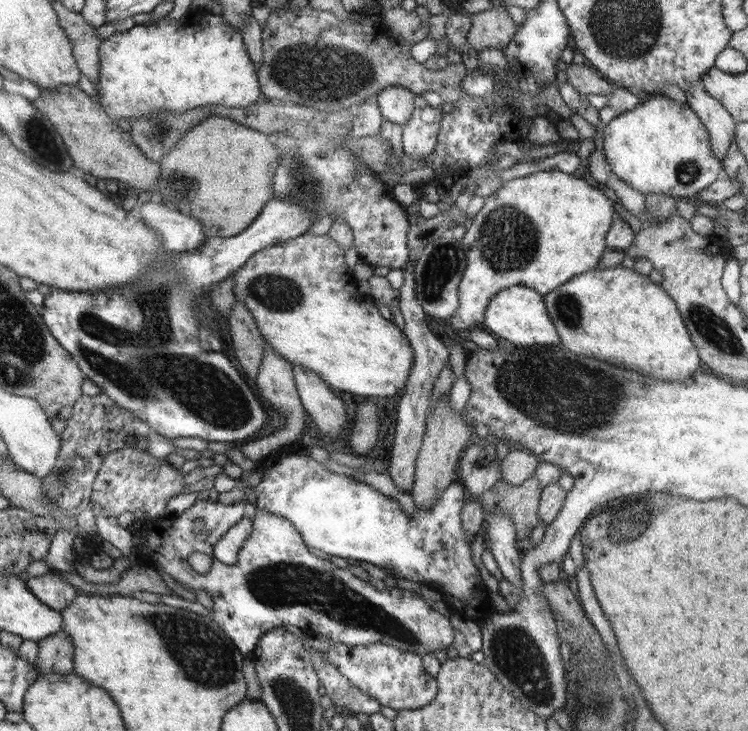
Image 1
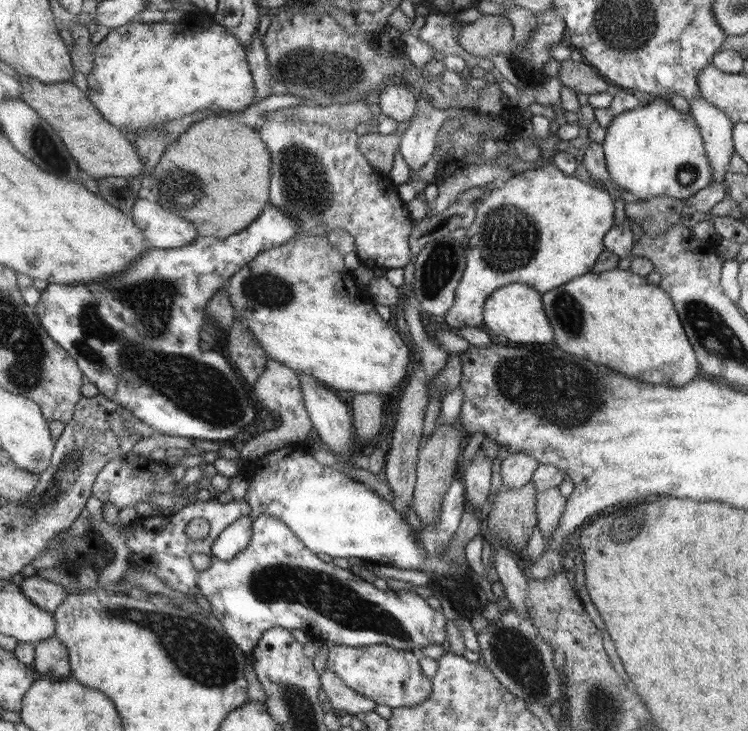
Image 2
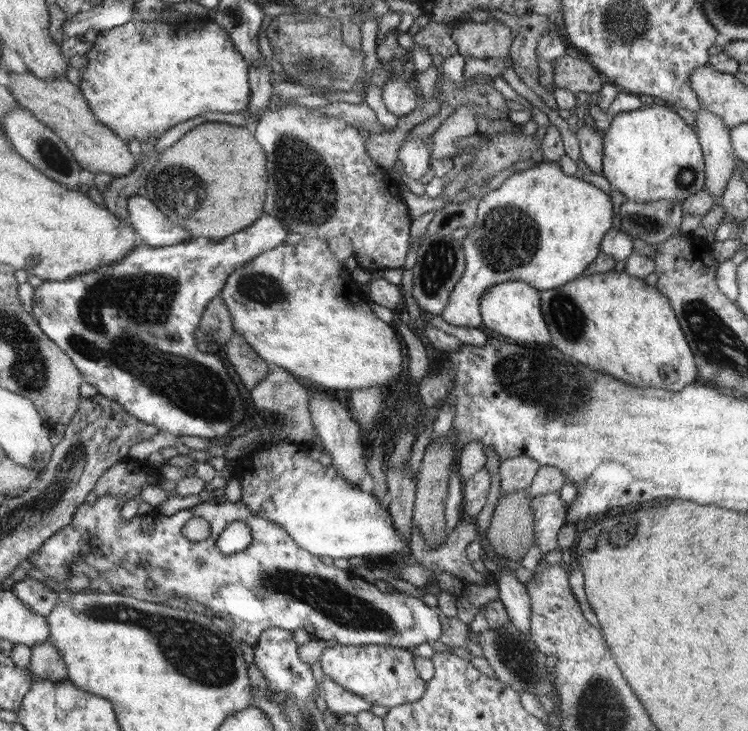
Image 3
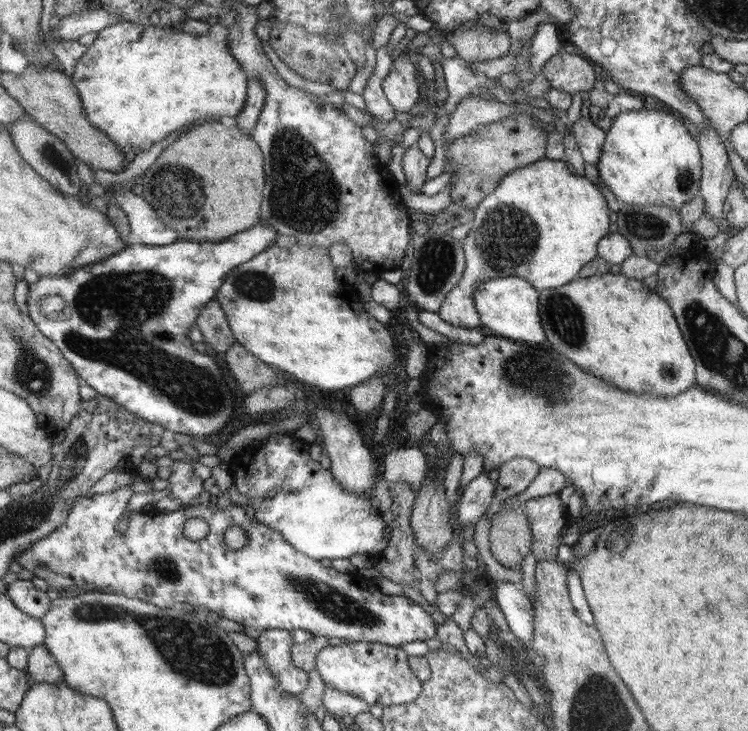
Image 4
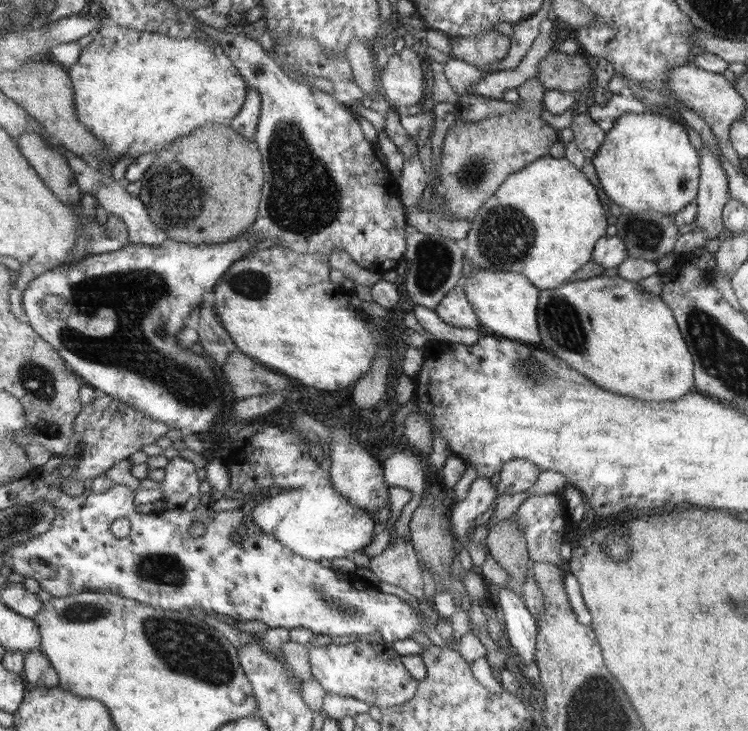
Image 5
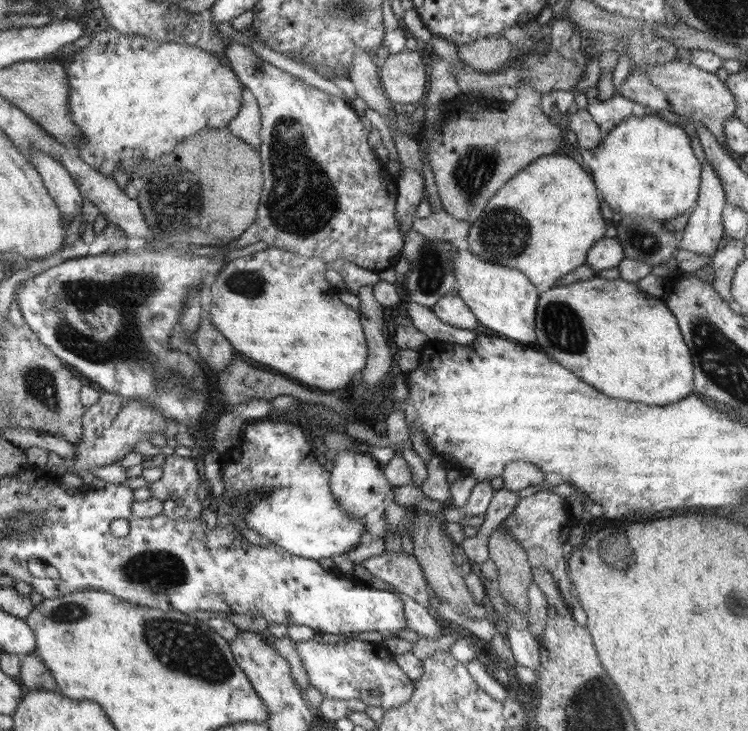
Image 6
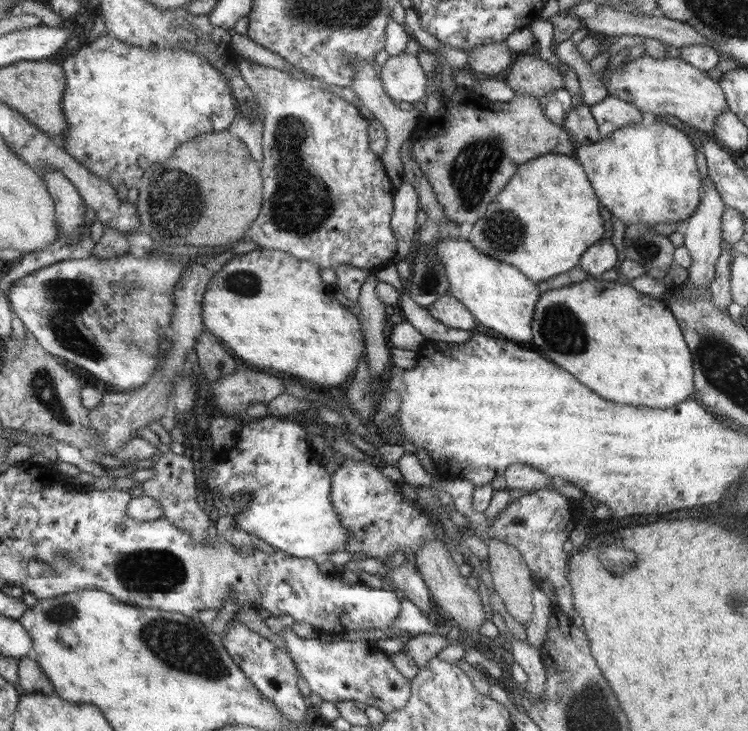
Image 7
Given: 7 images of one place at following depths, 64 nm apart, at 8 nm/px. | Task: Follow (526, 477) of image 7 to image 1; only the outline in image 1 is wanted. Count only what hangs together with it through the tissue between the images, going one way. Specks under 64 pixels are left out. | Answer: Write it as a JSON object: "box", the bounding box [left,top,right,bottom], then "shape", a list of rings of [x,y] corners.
{"box":[499,448,541,486],"shape":[[[518,448],[510,450],[499,466],[500,480],[516,486],[528,480],[541,462],[532,453]]]}

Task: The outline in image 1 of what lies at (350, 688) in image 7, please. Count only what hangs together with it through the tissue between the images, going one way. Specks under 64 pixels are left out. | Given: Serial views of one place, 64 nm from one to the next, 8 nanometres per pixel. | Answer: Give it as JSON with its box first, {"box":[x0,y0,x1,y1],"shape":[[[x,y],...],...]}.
{"box":[325,643,440,712],"shape":[[[331,643],[325,658],[360,691],[375,698],[380,705],[388,706],[397,712],[424,708],[434,702],[440,691],[436,677],[424,667],[423,656],[394,648],[390,644],[374,643],[358,646]]]}

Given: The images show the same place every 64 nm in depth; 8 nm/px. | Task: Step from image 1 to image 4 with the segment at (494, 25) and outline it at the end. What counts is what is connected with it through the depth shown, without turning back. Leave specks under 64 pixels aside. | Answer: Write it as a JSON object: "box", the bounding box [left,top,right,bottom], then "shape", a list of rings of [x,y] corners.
{"box":[447,24,510,63],"shape":[[[482,24],[447,33],[447,41],[467,63],[502,58],[510,50],[510,38],[506,31]]]}

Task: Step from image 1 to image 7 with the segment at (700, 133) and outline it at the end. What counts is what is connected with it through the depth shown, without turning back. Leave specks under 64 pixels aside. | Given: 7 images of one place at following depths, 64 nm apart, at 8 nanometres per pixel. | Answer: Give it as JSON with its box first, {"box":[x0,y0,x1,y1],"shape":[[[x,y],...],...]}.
{"box":[576,120,700,225],"shape":[[[657,120],[654,124],[631,124],[619,128],[608,138],[589,145],[576,145],[576,155],[582,161],[585,172],[600,197],[602,206],[608,209],[608,215],[619,218],[622,223],[636,225],[656,225],[661,223],[686,222],[700,206],[700,176],[696,168],[696,156],[692,140],[676,127]]]}

